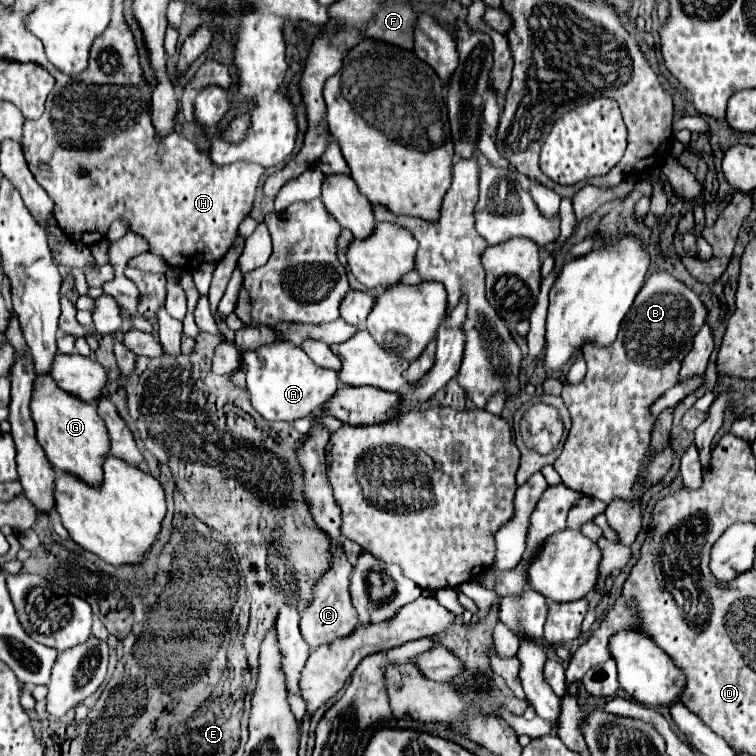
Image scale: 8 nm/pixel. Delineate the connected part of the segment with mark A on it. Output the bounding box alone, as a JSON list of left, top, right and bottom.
[242,342,338,422]

